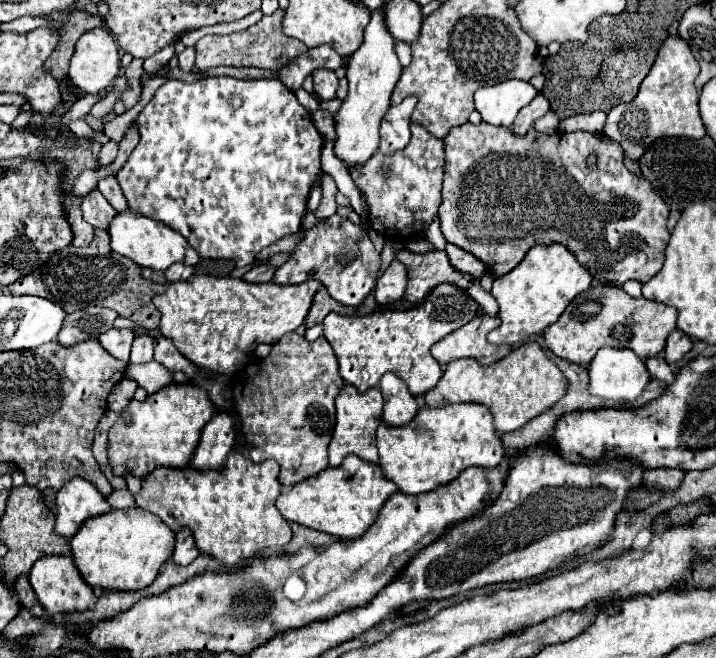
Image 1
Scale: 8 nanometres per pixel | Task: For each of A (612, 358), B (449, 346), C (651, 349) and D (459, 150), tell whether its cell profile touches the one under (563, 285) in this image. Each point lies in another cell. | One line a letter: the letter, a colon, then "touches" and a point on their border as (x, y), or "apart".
A: apart
B: touches (492, 330)
C: touches (564, 308)
D: touches (550, 244)

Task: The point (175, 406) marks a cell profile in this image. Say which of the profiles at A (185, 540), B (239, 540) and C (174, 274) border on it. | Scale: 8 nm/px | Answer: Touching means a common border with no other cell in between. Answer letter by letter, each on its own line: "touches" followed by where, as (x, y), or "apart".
A: apart
B: touches (166, 467)
C: apart

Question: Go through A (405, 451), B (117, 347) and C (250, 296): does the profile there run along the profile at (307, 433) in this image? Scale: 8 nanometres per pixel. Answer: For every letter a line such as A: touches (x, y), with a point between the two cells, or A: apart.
A: apart
B: apart
C: touches (282, 336)

